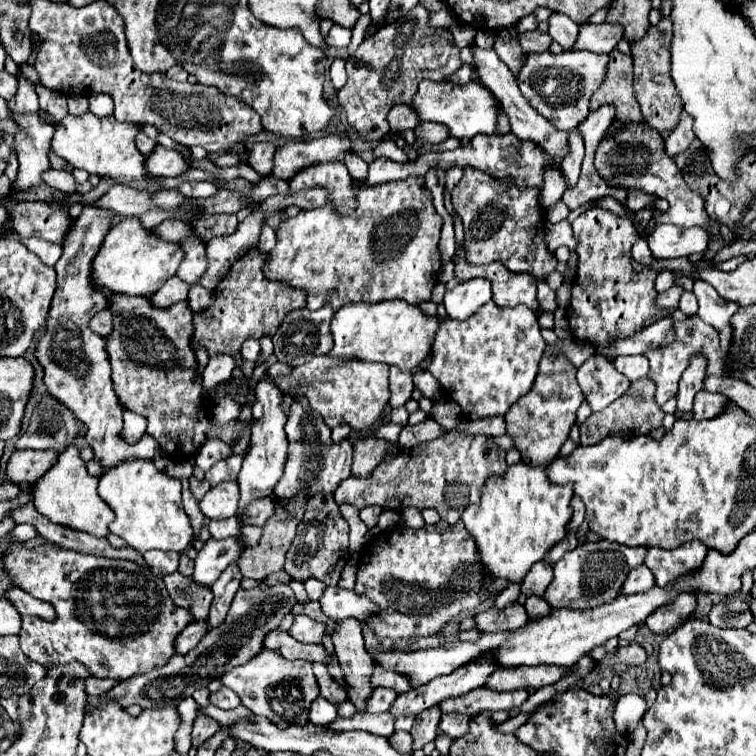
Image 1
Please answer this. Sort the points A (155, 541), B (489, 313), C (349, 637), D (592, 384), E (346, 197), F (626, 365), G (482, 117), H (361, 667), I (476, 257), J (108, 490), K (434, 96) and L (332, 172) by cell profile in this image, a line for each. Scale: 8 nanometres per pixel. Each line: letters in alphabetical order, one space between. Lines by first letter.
A J
B
C H
D
E L
F
G K
I

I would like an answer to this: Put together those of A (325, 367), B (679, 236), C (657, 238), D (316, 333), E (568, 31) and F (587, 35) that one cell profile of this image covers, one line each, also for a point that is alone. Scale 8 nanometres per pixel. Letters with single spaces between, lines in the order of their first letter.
A
B C
D
E
F

